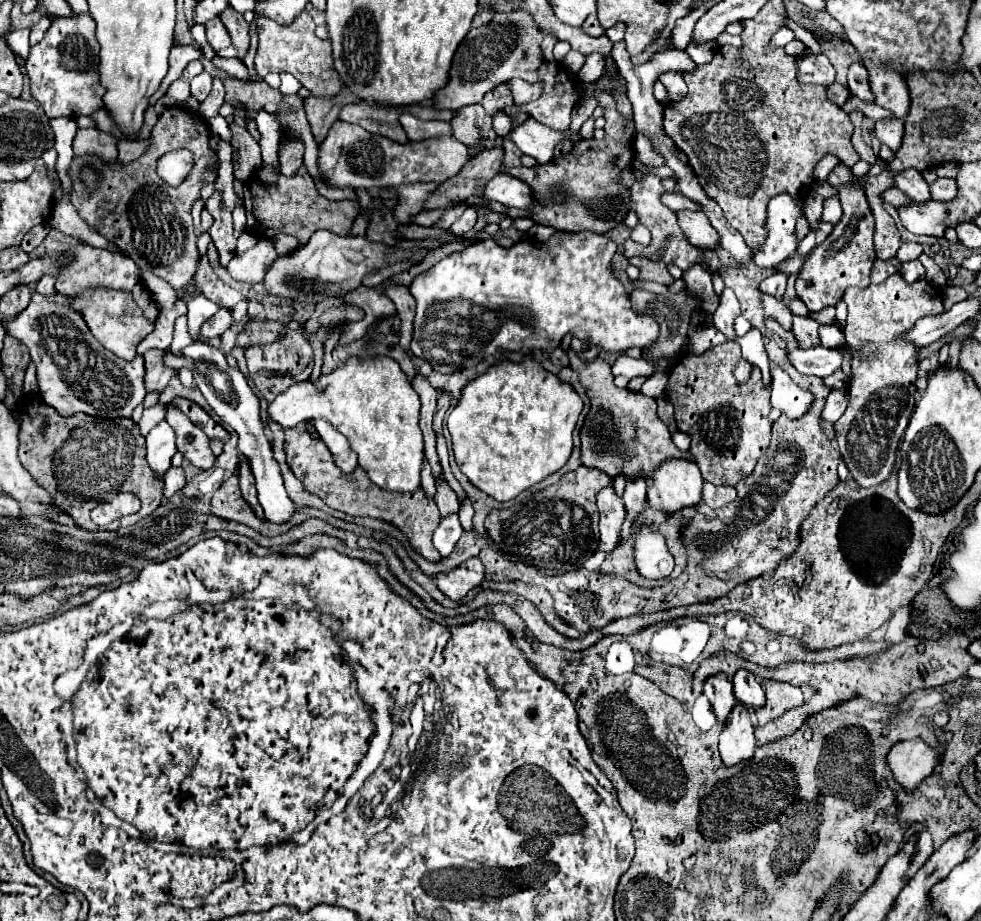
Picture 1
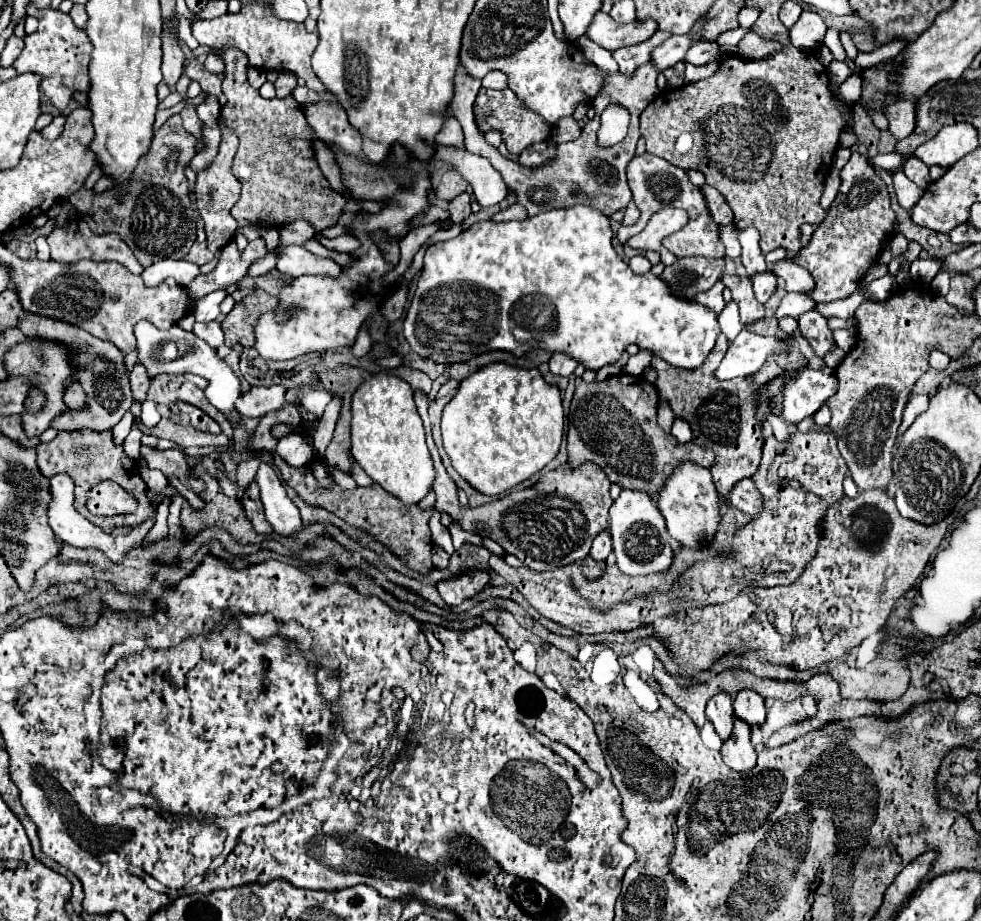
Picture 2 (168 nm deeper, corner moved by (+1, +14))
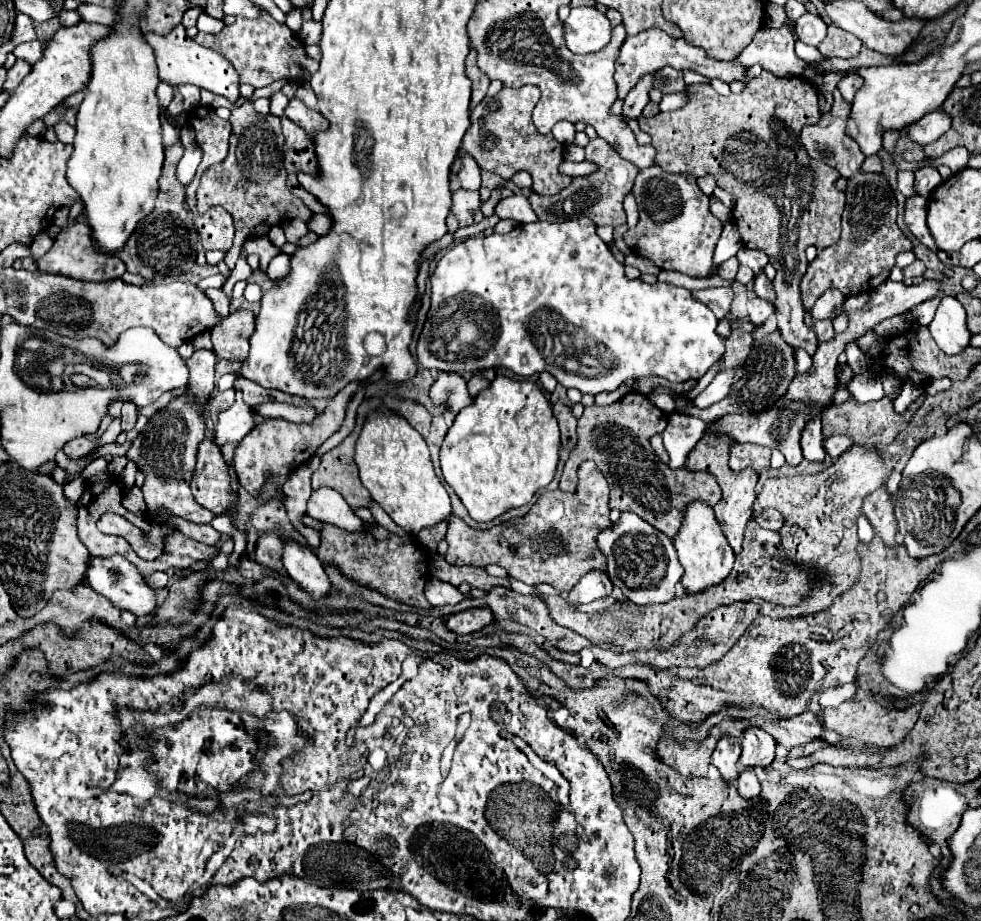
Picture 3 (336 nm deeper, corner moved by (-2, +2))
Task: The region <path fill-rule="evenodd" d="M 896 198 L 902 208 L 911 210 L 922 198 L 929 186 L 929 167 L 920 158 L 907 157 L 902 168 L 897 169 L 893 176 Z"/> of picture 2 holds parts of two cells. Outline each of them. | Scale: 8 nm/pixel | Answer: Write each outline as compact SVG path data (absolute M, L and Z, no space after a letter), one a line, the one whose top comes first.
M907 157L902 165L902 169L907 178L922 188L922 190L926 190L926 187L931 183L929 167L920 158Z
M902 168L897 169L897 173L894 173L893 183L900 206L908 211L916 205L916 202L925 193L925 190L922 190L922 188L907 178Z

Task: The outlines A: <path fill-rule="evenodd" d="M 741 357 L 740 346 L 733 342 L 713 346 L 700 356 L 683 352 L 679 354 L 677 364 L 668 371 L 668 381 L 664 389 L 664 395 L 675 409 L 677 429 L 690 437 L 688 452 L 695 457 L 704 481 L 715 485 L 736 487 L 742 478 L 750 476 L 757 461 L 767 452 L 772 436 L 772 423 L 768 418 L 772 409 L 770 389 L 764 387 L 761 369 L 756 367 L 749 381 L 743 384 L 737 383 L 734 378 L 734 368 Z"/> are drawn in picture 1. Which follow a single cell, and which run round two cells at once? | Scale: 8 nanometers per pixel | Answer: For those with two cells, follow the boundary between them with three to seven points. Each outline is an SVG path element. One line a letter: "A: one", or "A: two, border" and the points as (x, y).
A: one

